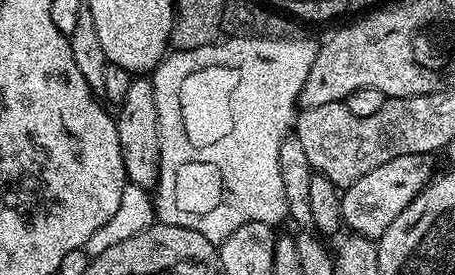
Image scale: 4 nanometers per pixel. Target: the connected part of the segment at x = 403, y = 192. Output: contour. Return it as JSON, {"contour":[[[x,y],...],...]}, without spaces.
{"contour":[[[409,155],[408,157],[395,157],[392,161],[372,169],[372,173],[364,173],[360,181],[341,192],[342,215],[341,222],[353,234],[365,236],[375,241],[382,238],[382,234],[400,217],[404,209],[408,209],[411,201],[421,193],[428,182],[426,176],[427,156]]]}

